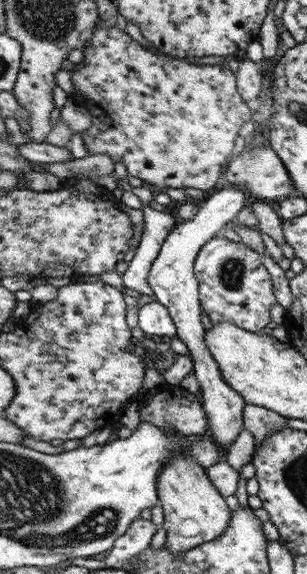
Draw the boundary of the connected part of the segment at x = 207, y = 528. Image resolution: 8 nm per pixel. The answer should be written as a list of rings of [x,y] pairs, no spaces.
[[[173,453],[158,477],[159,504],[163,508],[166,529],[166,544],[175,556],[183,554],[202,543],[214,540],[227,529],[231,519],[231,510],[223,495],[211,483],[206,470],[193,461],[191,455]]]

